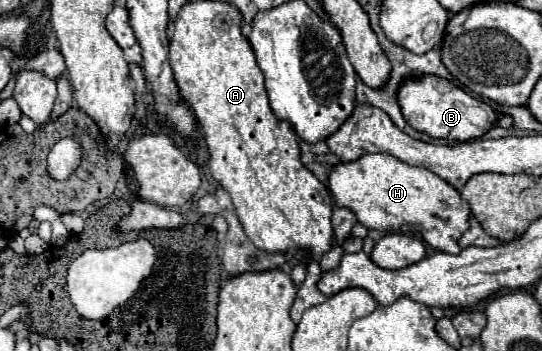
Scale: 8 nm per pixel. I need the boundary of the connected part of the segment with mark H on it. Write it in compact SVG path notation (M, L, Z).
M370 153L352 163L340 163L328 177L328 187L338 207L348 207L368 229L390 233L416 233L430 247L458 255L458 239L470 229L470 205L442 177L398 161L392 155Z

